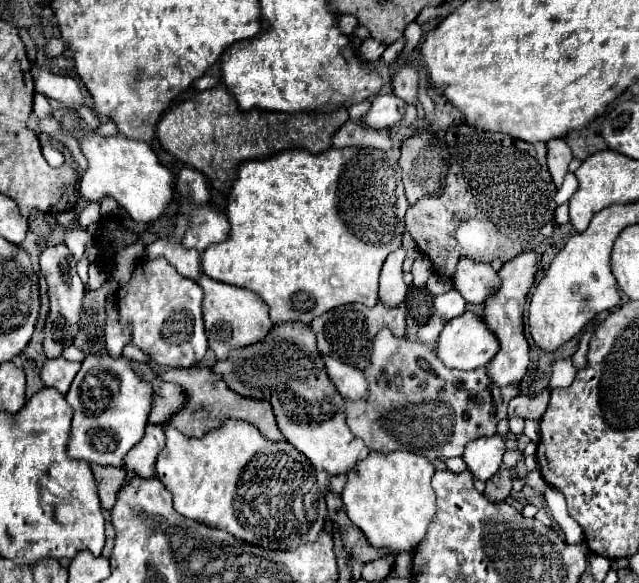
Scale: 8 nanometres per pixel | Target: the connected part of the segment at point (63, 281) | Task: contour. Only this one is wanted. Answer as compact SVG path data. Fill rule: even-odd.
M66 245L48 247L40 255L40 269L46 275L48 281L48 295L50 295L50 315L46 323L46 337L44 337L44 351L48 359L56 359L62 355L64 347L72 345L78 333L80 323L80 311L82 311L82 299L84 299L84 285L76 271L76 261L72 253L66 249Z

